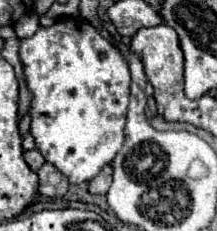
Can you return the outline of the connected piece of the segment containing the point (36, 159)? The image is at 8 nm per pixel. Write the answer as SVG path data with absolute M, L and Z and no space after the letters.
M30 150L30 152L26 152L26 154L24 154L24 160L26 160L26 164L30 166L30 170L34 170L34 172L46 162L38 150Z

